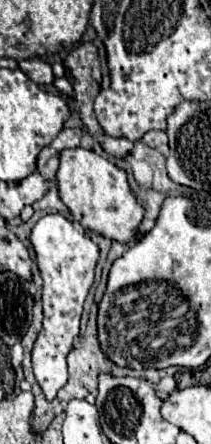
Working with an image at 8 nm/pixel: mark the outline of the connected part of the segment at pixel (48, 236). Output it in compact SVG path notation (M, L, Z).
M60 213L44 215L34 225L30 241L34 245L38 269L44 279L44 293L42 293L44 329L38 335L34 349L32 349L32 367L34 367L34 377L36 377L38 385L42 387L46 399L52 401L56 397L58 389L68 379L66 355L74 345L74 337L78 337L84 299L94 283L98 245L90 237L80 233L72 225L72 221L62 217Z

